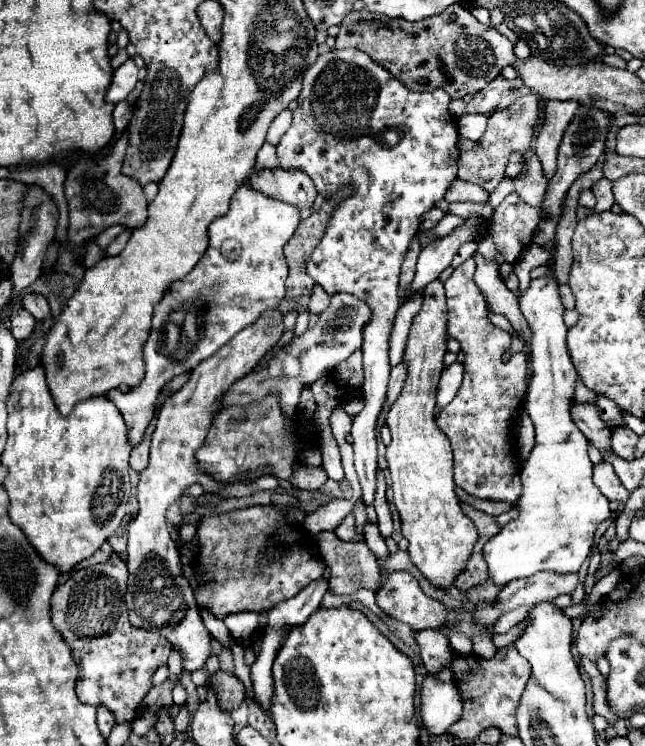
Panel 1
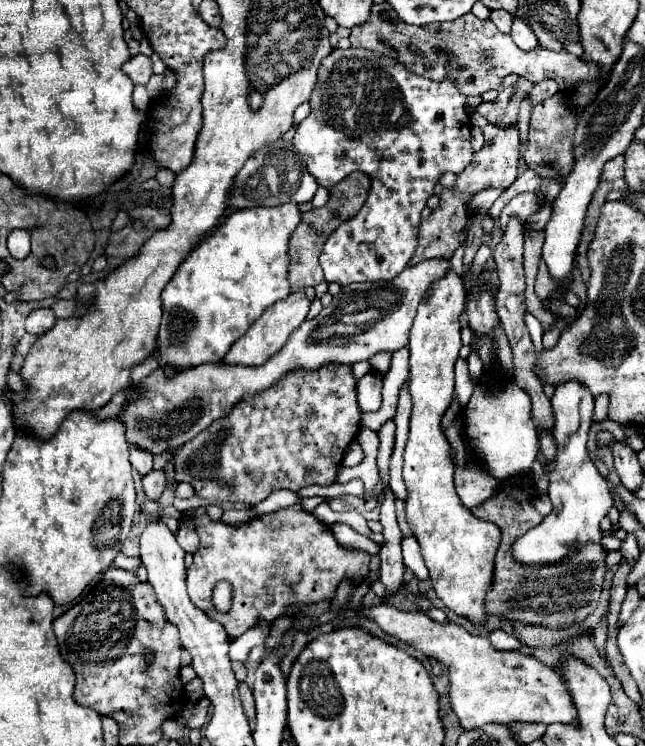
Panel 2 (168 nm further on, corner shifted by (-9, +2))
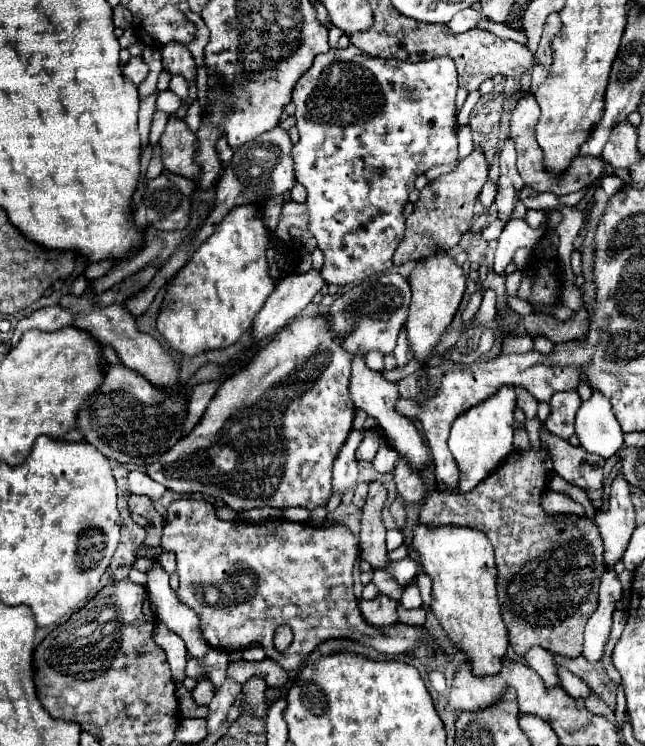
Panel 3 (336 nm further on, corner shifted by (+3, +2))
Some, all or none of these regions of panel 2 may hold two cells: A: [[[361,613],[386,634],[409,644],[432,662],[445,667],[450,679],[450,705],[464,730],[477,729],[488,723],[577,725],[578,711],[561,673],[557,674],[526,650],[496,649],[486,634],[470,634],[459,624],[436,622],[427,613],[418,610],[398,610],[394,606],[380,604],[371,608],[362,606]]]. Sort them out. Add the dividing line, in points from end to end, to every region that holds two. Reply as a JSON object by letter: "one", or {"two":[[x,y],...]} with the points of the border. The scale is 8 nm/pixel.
{"A":"one"}

